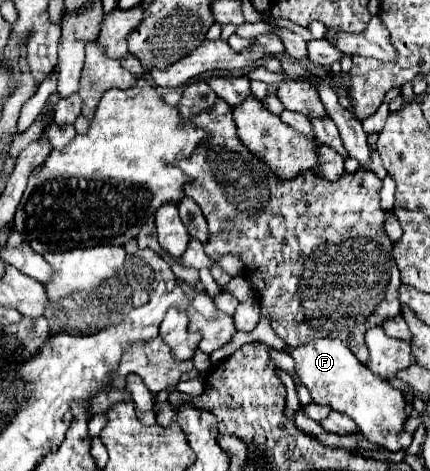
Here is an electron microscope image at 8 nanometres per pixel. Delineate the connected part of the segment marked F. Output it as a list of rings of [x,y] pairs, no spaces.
[[[323,337],[289,349],[289,355],[295,359],[295,373],[309,389],[313,401],[349,415],[359,425],[367,441],[387,447],[389,451],[401,451],[411,443],[411,435],[403,433],[407,417],[403,393],[393,389],[389,381],[375,377],[343,341]]]

